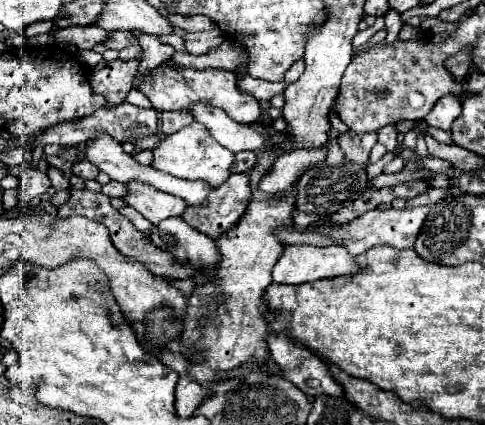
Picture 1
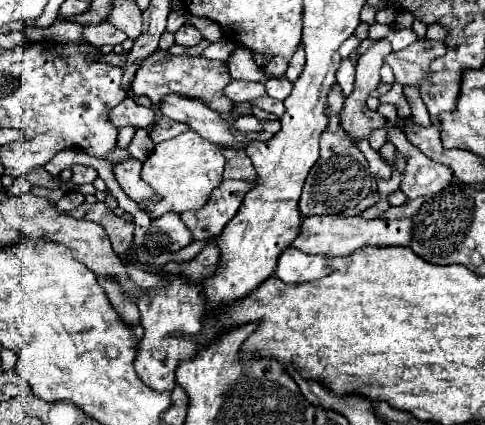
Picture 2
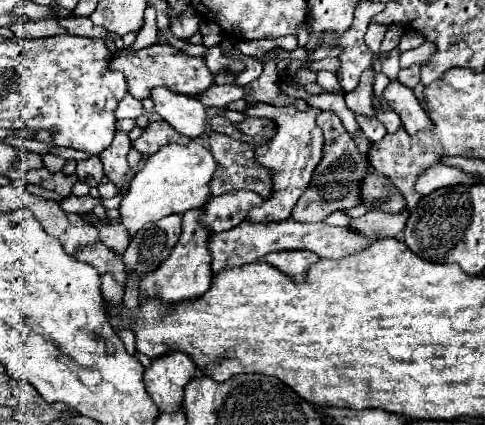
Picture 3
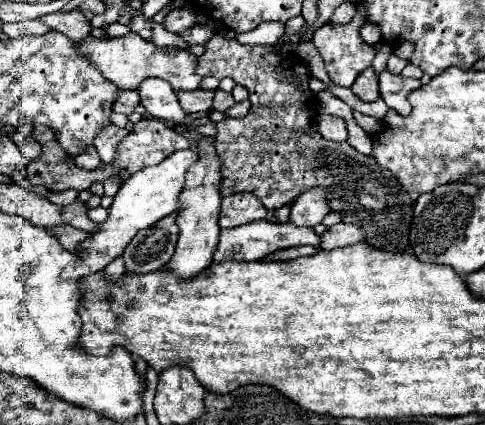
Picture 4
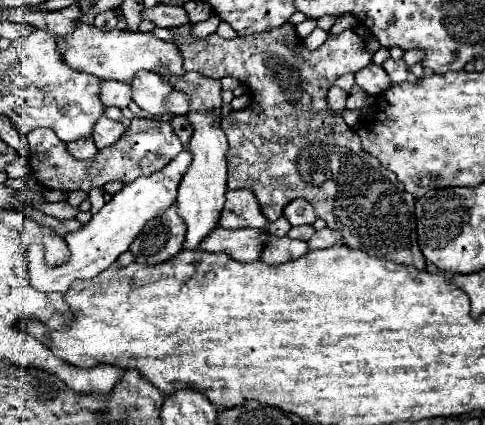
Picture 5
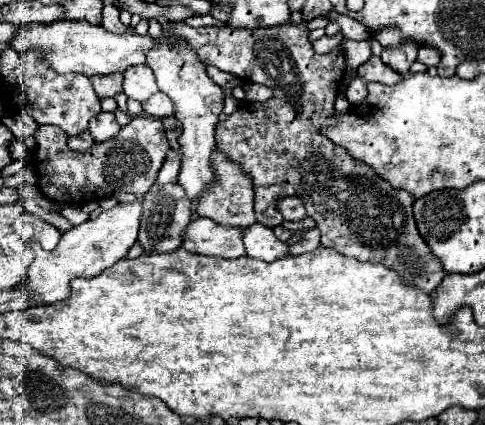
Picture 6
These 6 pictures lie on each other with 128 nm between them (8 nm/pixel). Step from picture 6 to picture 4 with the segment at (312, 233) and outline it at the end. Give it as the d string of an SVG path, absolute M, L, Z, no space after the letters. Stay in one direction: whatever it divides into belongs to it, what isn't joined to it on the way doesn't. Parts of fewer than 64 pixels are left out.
M334 224L320 236L320 250L332 250L332 248L342 248L350 244L358 244L364 240L364 234L358 226L354 224Z

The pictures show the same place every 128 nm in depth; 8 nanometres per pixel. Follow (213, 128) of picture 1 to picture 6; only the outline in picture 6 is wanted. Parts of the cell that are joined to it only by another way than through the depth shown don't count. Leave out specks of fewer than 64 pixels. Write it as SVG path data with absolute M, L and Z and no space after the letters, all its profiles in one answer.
M138 64L136 68L128 68L128 72L124 72L122 90L128 98L134 98L138 102L144 102L150 96L154 96L158 92L158 86L156 78L152 76L152 68L148 68L148 64Z

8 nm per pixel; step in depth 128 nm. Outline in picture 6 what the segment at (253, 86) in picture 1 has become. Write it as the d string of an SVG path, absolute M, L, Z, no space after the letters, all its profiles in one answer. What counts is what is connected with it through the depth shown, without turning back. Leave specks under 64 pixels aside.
M158 92L152 98L148 98L142 104L142 108L144 108L144 112L148 112L150 116L156 116L156 118L164 118L164 116L172 116L174 114L172 100L168 100L168 96L162 94L162 92Z

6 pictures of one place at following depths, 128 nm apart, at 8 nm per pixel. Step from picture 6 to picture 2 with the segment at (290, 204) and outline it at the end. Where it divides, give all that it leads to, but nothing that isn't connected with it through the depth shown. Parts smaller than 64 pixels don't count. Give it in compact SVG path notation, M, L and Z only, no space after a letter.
M336 84L336 88L332 88L332 92L328 94L328 128L322 132L320 138L320 158L316 166L310 170L300 196L298 208L302 216L342 214L344 210L356 208L370 194L372 178L368 172L368 162L364 154L356 148L356 144L348 140L344 128L340 128L338 114L342 112L342 104L344 104L344 94L342 88Z

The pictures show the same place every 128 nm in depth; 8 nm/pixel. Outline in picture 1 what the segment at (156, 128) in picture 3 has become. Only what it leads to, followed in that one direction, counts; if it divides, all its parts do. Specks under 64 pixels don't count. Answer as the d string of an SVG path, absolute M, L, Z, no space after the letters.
M160 112L160 132L166 136L182 130L184 126L188 126L192 122L194 122L194 118L188 112Z

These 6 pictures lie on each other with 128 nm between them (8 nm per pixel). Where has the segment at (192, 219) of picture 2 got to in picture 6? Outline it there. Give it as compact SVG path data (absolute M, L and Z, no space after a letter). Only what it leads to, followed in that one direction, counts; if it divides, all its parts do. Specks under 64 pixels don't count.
M218 148L212 154L212 166L214 166L216 180L210 182L208 188L202 192L202 196L196 204L196 214L210 218L216 224L232 222L232 224L224 224L224 226L246 228L246 226L254 224L256 222L256 218L254 218L254 190L252 190L252 180L248 180L248 174L236 162L228 160L228 156L222 156L222 152Z

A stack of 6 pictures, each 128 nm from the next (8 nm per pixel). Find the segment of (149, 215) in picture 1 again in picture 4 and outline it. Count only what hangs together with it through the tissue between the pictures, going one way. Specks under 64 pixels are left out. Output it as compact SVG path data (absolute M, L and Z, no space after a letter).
M108 124L108 126L100 132L100 136L96 136L94 146L96 146L96 150L98 150L102 162L114 162L114 158L116 158L116 148L118 148L120 140L122 140L126 134L128 134L128 128L118 128L118 126L114 126L114 124Z

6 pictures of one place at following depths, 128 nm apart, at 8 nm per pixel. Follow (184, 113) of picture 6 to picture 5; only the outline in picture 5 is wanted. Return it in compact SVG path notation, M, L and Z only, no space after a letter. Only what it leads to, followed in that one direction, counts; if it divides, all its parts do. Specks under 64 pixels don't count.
M186 72L184 76L162 76L166 84L172 84L174 90L184 92L190 100L190 110L186 112L186 118L190 126L194 128L188 150L192 154L192 164L188 166L188 172L184 174L180 186L178 186L178 216L188 224L184 248L196 250L198 244L216 228L220 210L224 206L224 192L226 192L226 152L228 142L220 128L220 106L222 106L222 88L220 80L208 78L200 72Z

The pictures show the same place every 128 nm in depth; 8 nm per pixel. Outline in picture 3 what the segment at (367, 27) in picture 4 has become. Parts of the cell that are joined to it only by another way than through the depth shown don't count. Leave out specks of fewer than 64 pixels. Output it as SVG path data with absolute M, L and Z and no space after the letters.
M372 22L370 26L368 26L368 32L365 34L365 43L374 52L374 59L377 57L377 53L379 53L380 45L383 41L383 38L386 34L386 26L384 24L376 24L376 22Z

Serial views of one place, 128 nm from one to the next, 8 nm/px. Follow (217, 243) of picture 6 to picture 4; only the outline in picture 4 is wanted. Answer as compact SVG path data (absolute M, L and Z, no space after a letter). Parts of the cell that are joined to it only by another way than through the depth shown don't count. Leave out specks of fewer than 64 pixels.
M258 220L258 222L244 224L244 226L220 230L220 242L218 242L218 248L216 248L214 262L222 262L222 260L238 260L238 262L264 260L268 254L272 254L276 250L290 248L290 246L302 246L302 244L310 244L310 246L318 248L320 236L314 234L312 228L298 228L298 226L290 224L290 222L272 224L268 220Z

